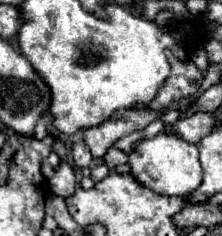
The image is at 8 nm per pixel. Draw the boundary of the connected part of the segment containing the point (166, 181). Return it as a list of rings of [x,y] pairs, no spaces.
[[[160,132],[154,138],[140,140],[134,150],[128,154],[128,164],[132,176],[144,184],[146,188],[168,194],[168,196],[184,196],[190,190],[198,188],[202,182],[202,168],[198,160],[198,148],[196,144],[180,138],[174,132]]]

